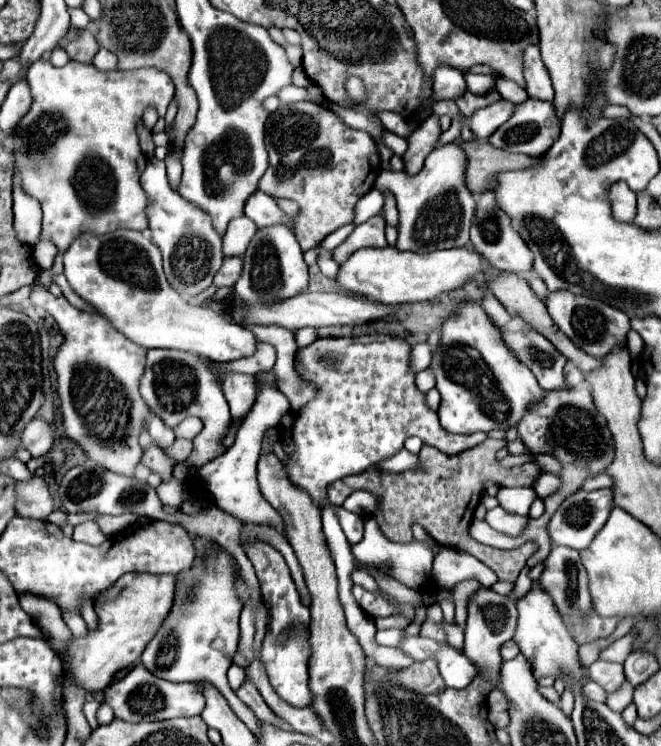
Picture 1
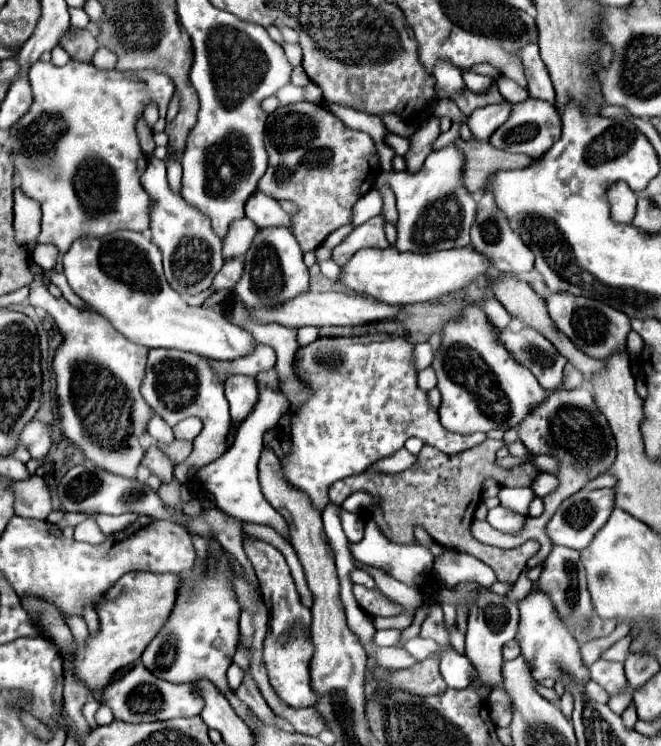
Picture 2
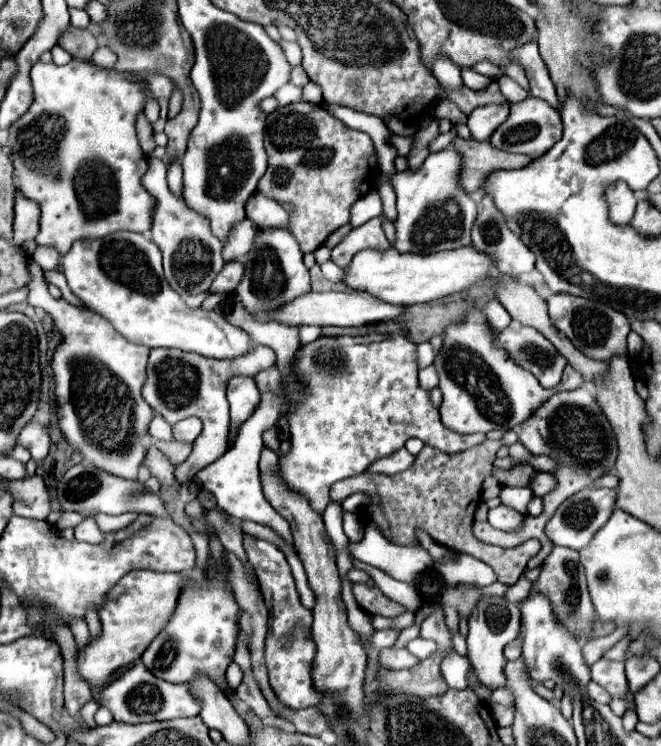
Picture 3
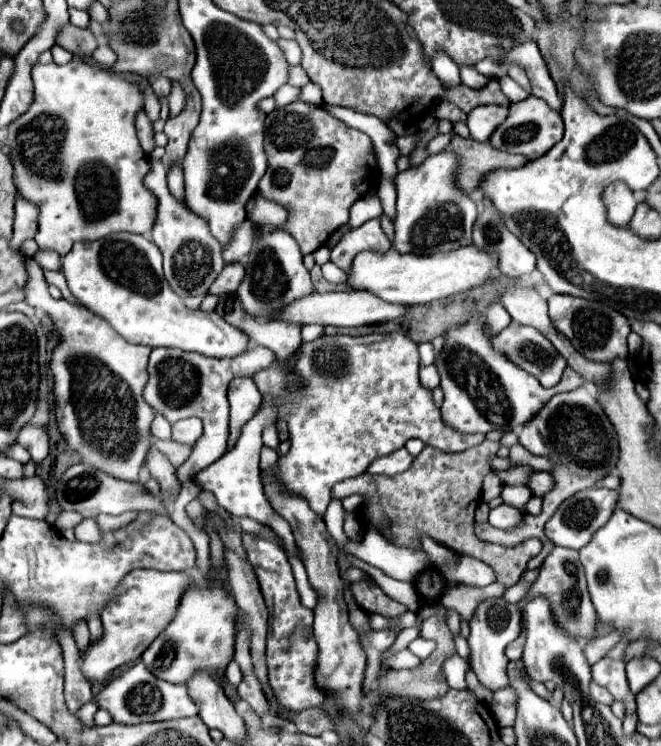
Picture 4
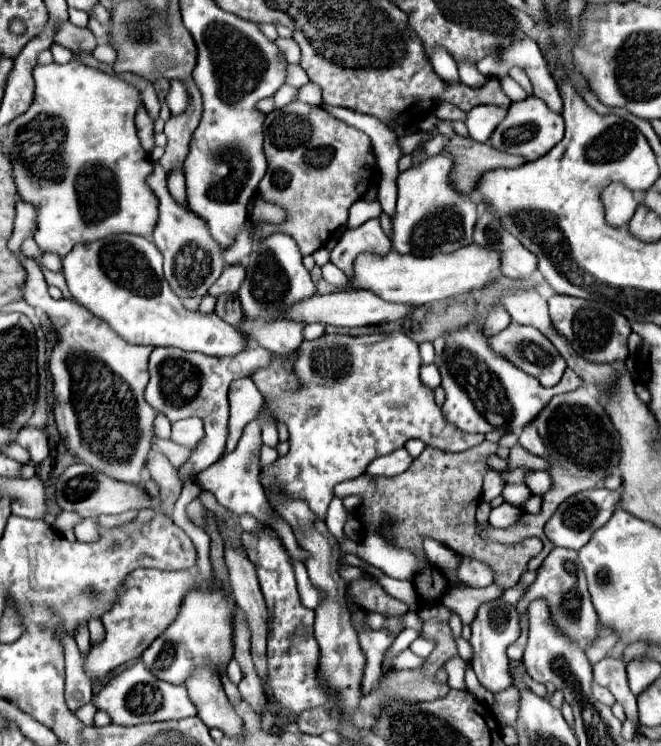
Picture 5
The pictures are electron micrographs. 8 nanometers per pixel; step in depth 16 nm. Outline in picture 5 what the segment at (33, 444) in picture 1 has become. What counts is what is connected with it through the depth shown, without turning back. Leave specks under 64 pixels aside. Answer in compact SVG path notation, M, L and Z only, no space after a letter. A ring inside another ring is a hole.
M22 428L16 436L16 442L28 450L30 458L40 464L48 456L48 438L40 428Z

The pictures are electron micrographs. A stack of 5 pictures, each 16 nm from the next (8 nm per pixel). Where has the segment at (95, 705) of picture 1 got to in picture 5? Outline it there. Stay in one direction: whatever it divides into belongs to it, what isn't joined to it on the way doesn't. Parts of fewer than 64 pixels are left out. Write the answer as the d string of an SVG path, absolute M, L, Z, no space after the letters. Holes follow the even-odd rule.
M86 704L86 706L78 708L74 714L76 714L86 726L92 726L92 724L94 724L92 718L94 718L94 714L96 714L96 708L94 708L94 704Z

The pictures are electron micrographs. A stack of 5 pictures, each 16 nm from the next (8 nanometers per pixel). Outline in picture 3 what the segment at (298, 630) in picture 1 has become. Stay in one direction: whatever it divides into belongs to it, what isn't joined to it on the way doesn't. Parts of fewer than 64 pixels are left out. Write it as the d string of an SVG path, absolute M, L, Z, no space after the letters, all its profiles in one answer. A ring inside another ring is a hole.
M246 536L244 540L246 554L250 564L254 566L260 592L269 610L269 628L266 636L266 666L270 676L270 686L276 698L294 710L318 706L321 695L312 684L312 663L314 660L314 640L312 640L313 615L308 608L300 604L300 596L296 592L296 584L290 572L290 564L284 552L268 542L254 536Z

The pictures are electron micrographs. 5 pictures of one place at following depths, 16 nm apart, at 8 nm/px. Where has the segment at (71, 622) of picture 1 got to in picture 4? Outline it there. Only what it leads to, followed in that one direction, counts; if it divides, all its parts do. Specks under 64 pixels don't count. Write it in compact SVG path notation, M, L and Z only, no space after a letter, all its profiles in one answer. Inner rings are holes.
M80 624L80 628L76 628L74 632L74 638L76 638L76 644L80 648L80 652L84 654L90 646L90 634L88 634L88 626L86 624Z

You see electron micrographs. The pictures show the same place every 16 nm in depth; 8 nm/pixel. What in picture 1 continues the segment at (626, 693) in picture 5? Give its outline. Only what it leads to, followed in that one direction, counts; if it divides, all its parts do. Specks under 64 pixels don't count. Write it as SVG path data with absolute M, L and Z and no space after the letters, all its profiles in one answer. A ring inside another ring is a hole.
M596 660L590 668L590 678L600 684L606 692L616 692L620 686L626 682L624 668L618 662L606 662L606 660Z

